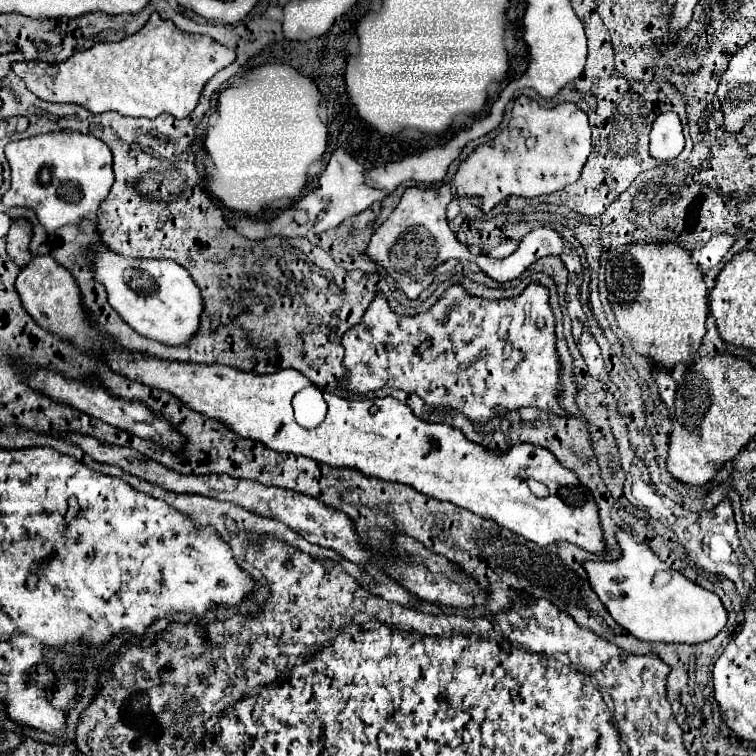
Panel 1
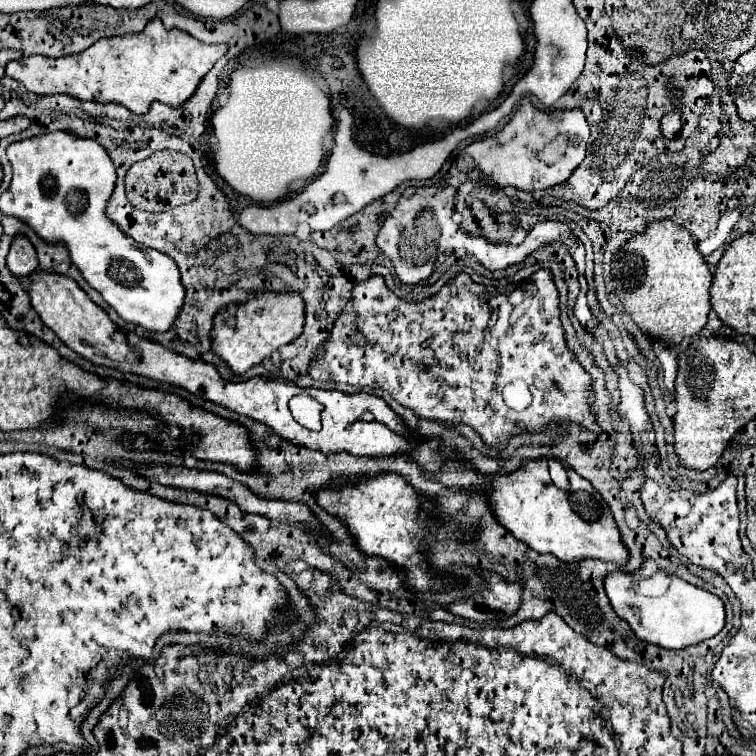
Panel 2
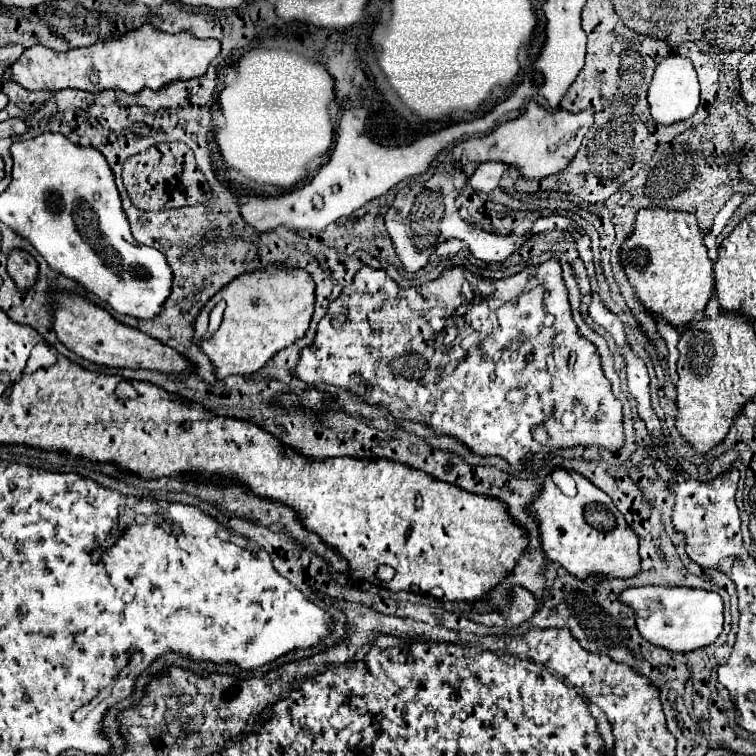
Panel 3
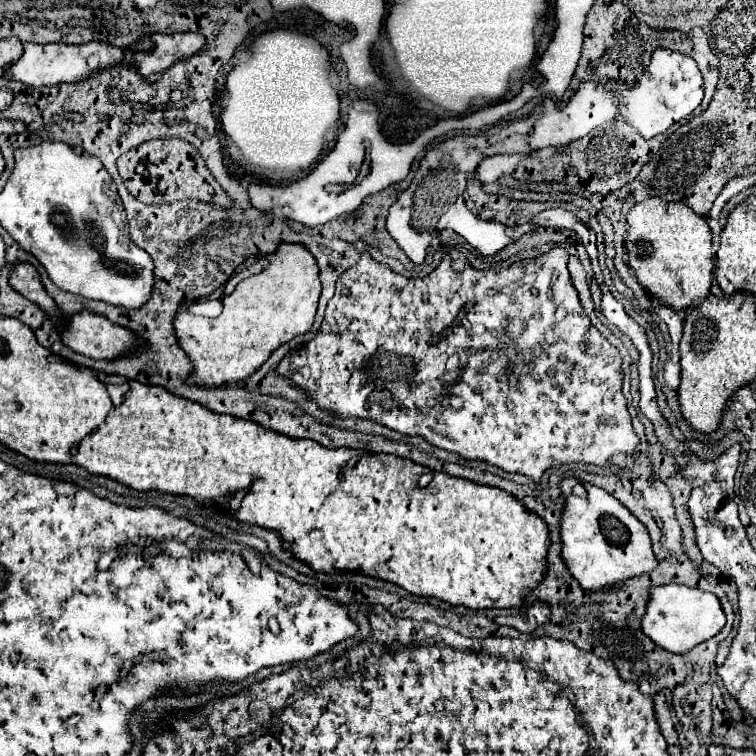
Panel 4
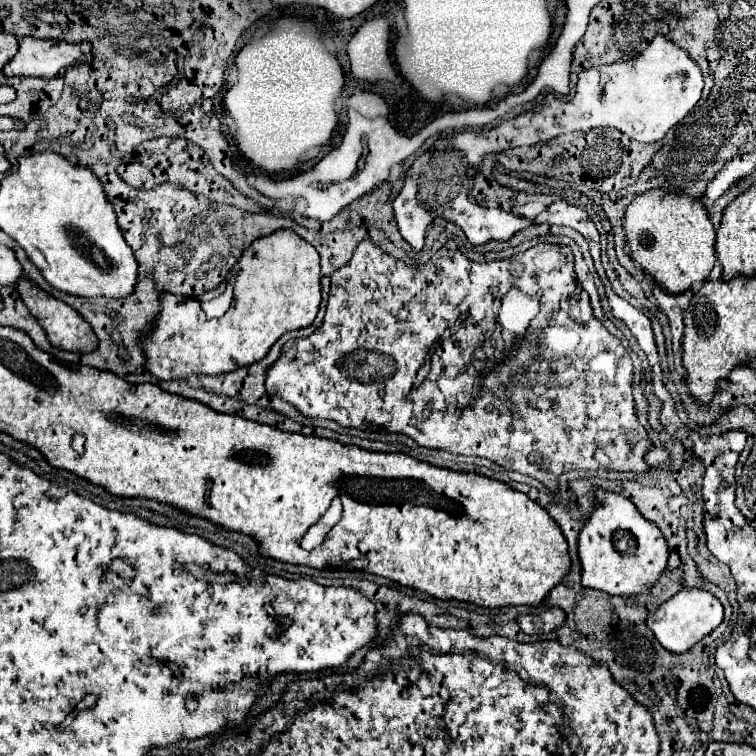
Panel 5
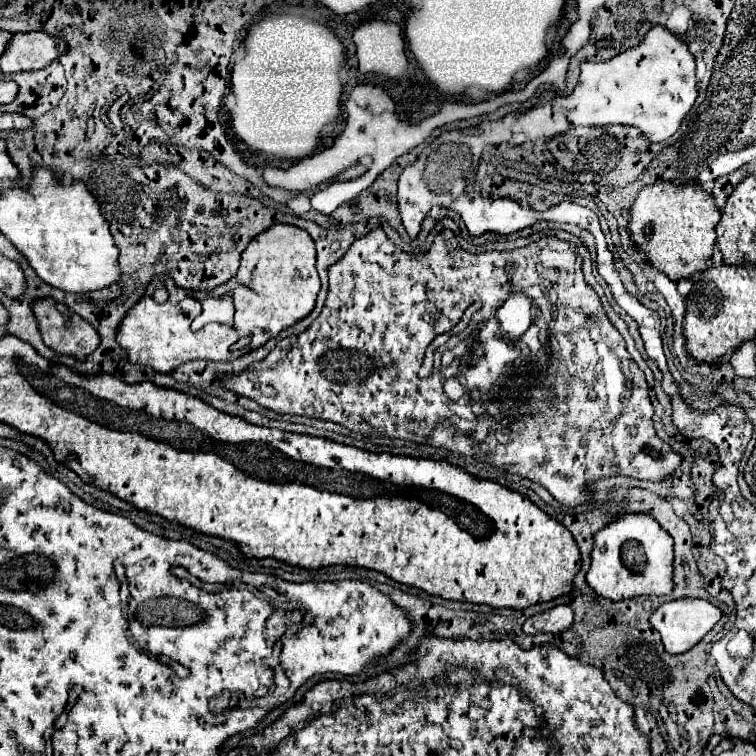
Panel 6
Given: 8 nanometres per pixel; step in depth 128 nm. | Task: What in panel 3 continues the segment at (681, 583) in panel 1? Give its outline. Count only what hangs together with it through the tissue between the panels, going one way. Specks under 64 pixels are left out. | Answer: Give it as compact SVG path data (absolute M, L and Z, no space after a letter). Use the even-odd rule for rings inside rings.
M638 586L626 588L620 602L634 610L638 632L654 646L672 652L690 652L712 644L722 632L722 598L716 592L688 586Z

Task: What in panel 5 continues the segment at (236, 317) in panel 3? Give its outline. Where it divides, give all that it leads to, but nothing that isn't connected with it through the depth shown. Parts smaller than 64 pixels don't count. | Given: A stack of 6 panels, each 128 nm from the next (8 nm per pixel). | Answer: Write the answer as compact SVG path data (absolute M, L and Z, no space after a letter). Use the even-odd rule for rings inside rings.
M278 230L270 236L256 240L244 254L244 326L206 326L206 320L196 298L184 298L176 294L162 294L162 312L156 320L156 328L142 340L146 352L148 370L160 380L188 380L190 376L216 376L226 374L262 360L272 344L286 332L306 328L314 322L320 308L320 260L314 246L304 242L292 230Z

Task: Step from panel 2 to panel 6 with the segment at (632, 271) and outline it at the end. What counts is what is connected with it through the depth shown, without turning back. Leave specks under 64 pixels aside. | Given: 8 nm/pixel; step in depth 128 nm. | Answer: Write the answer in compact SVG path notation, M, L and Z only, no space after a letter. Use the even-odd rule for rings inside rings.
M656 182L644 186L630 208L628 232L632 242L646 254L648 262L666 274L672 282L692 278L696 272L704 272L716 244L716 224L720 212L714 198L706 194L698 184L674 186L672 182Z

